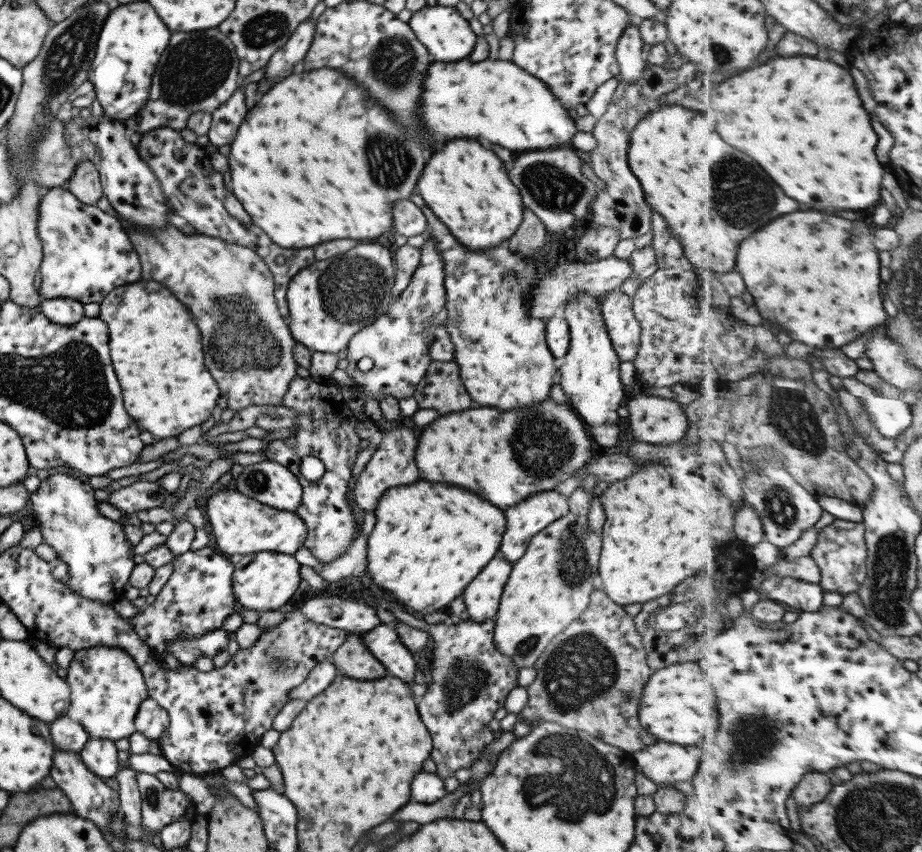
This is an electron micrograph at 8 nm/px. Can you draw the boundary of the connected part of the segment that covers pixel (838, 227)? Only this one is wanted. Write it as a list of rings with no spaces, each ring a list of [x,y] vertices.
[[[793,212],[761,228],[739,248],[737,270],[755,296],[763,318],[795,332],[795,340],[819,348],[841,348],[865,332],[881,326],[889,316],[881,300],[881,262],[873,246],[873,234],[865,222],[829,216],[823,212]]]

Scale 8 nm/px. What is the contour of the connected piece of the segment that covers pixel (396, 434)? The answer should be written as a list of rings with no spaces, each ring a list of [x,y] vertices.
[[[399,422],[393,428],[383,429],[381,432],[381,441],[375,451],[371,453],[369,462],[365,464],[361,473],[353,486],[353,500],[357,504],[357,508],[366,512],[372,512],[375,508],[378,496],[391,486],[399,486],[399,484],[411,484],[417,480],[417,468],[413,462],[413,454],[415,454],[415,446],[417,446],[417,438],[405,422]]]

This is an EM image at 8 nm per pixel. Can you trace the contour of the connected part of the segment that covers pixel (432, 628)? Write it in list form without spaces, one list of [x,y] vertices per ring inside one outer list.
[[[394,603],[384,606],[396,620],[427,632],[432,640],[431,682],[426,684],[427,692],[417,702],[417,710],[431,736],[430,758],[436,766],[434,773],[443,779],[451,777],[459,768],[470,768],[479,751],[493,740],[488,722],[495,710],[504,705],[507,693],[516,687],[518,668],[508,656],[495,648],[494,619],[472,621],[468,618],[461,619],[457,624],[448,621],[427,624],[420,616],[412,617]]]

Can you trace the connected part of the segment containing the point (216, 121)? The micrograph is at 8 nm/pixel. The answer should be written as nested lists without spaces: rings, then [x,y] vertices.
[[[237,86],[233,94],[210,114],[211,125],[206,132],[209,143],[219,147],[233,140],[237,126],[247,112],[243,99],[243,88]]]

